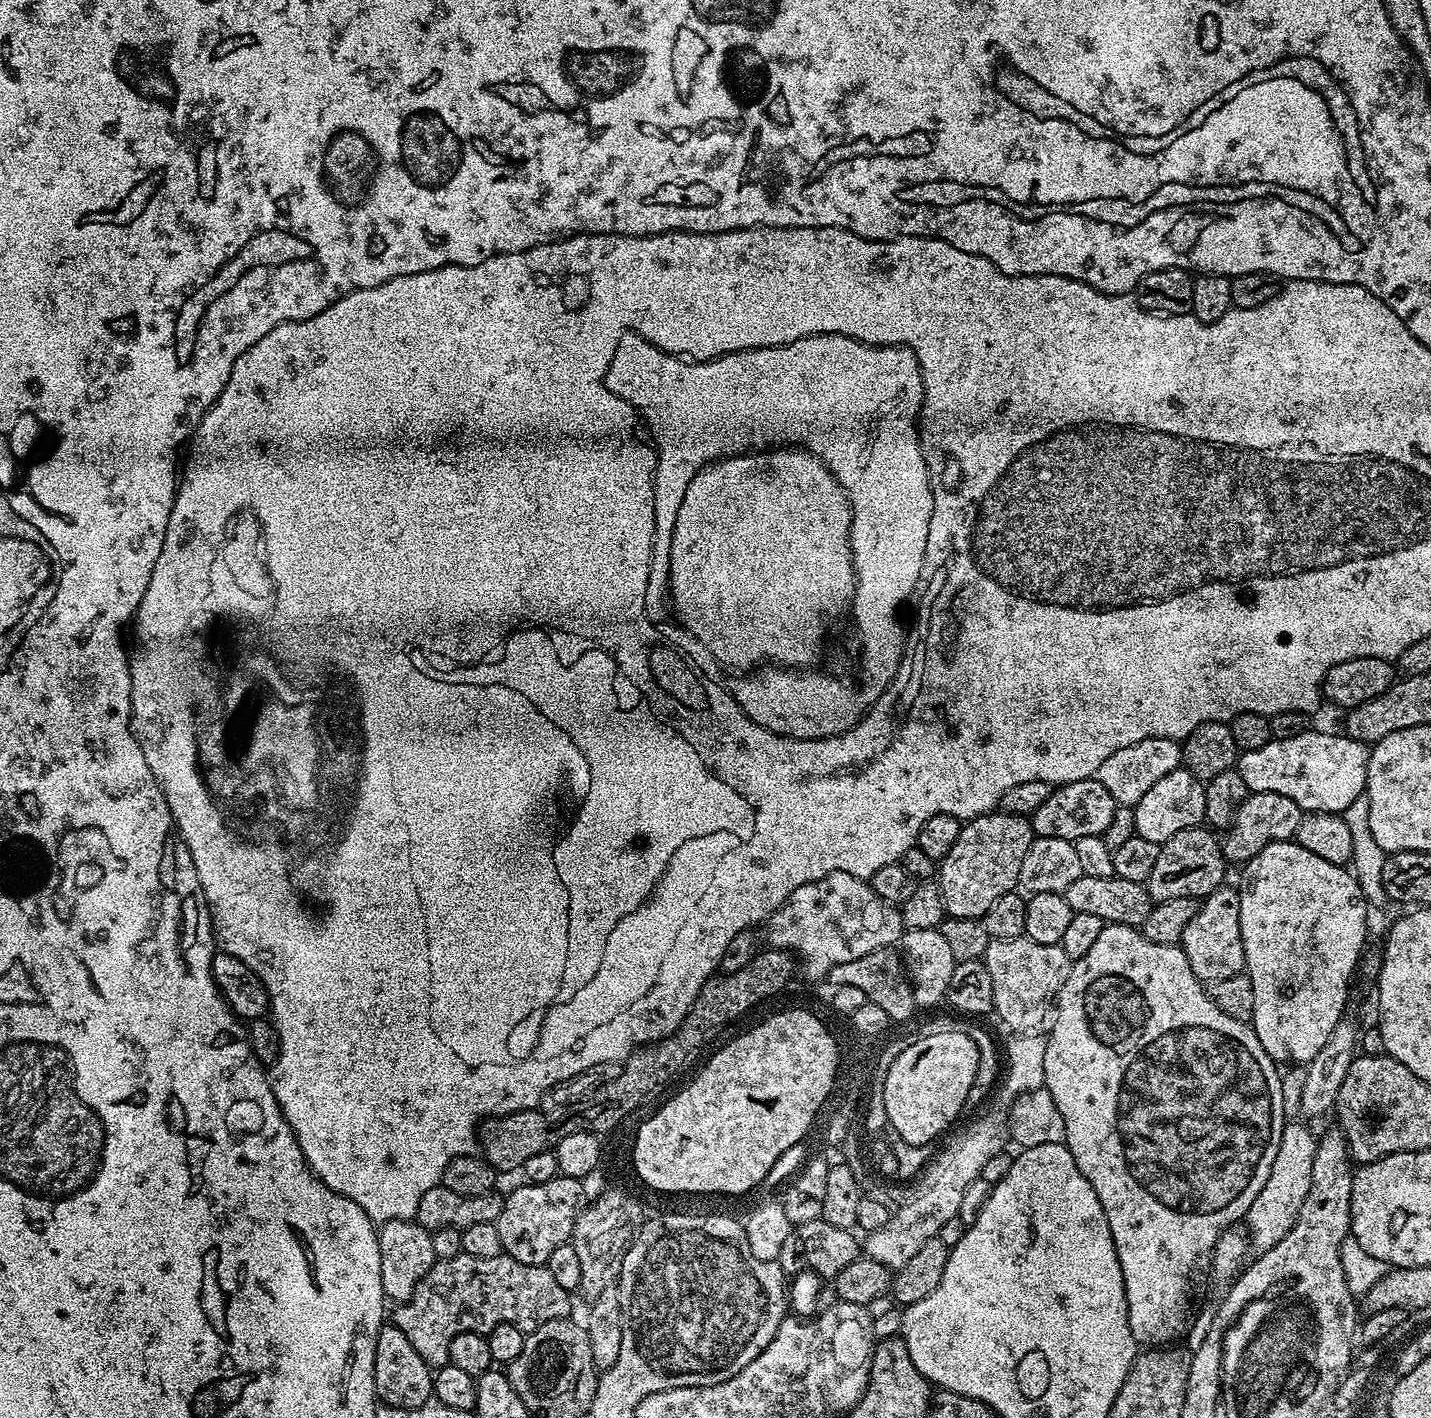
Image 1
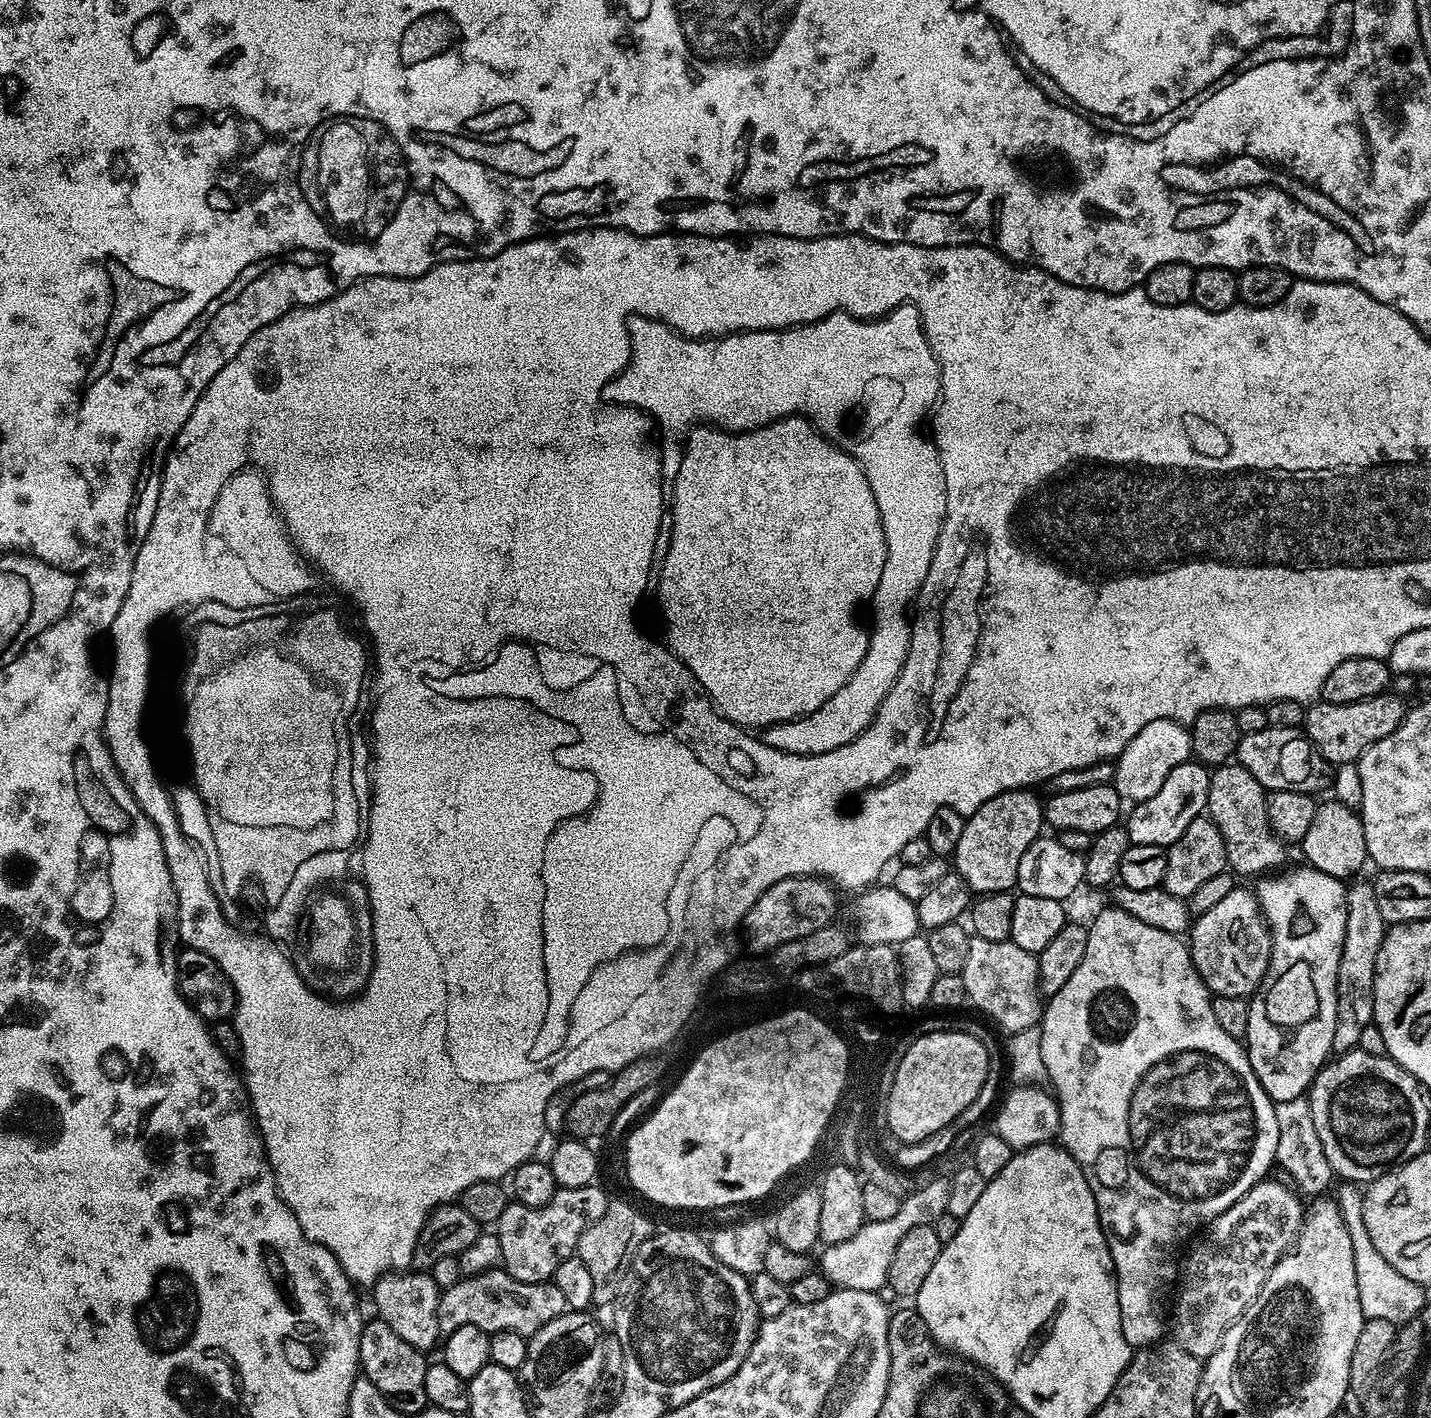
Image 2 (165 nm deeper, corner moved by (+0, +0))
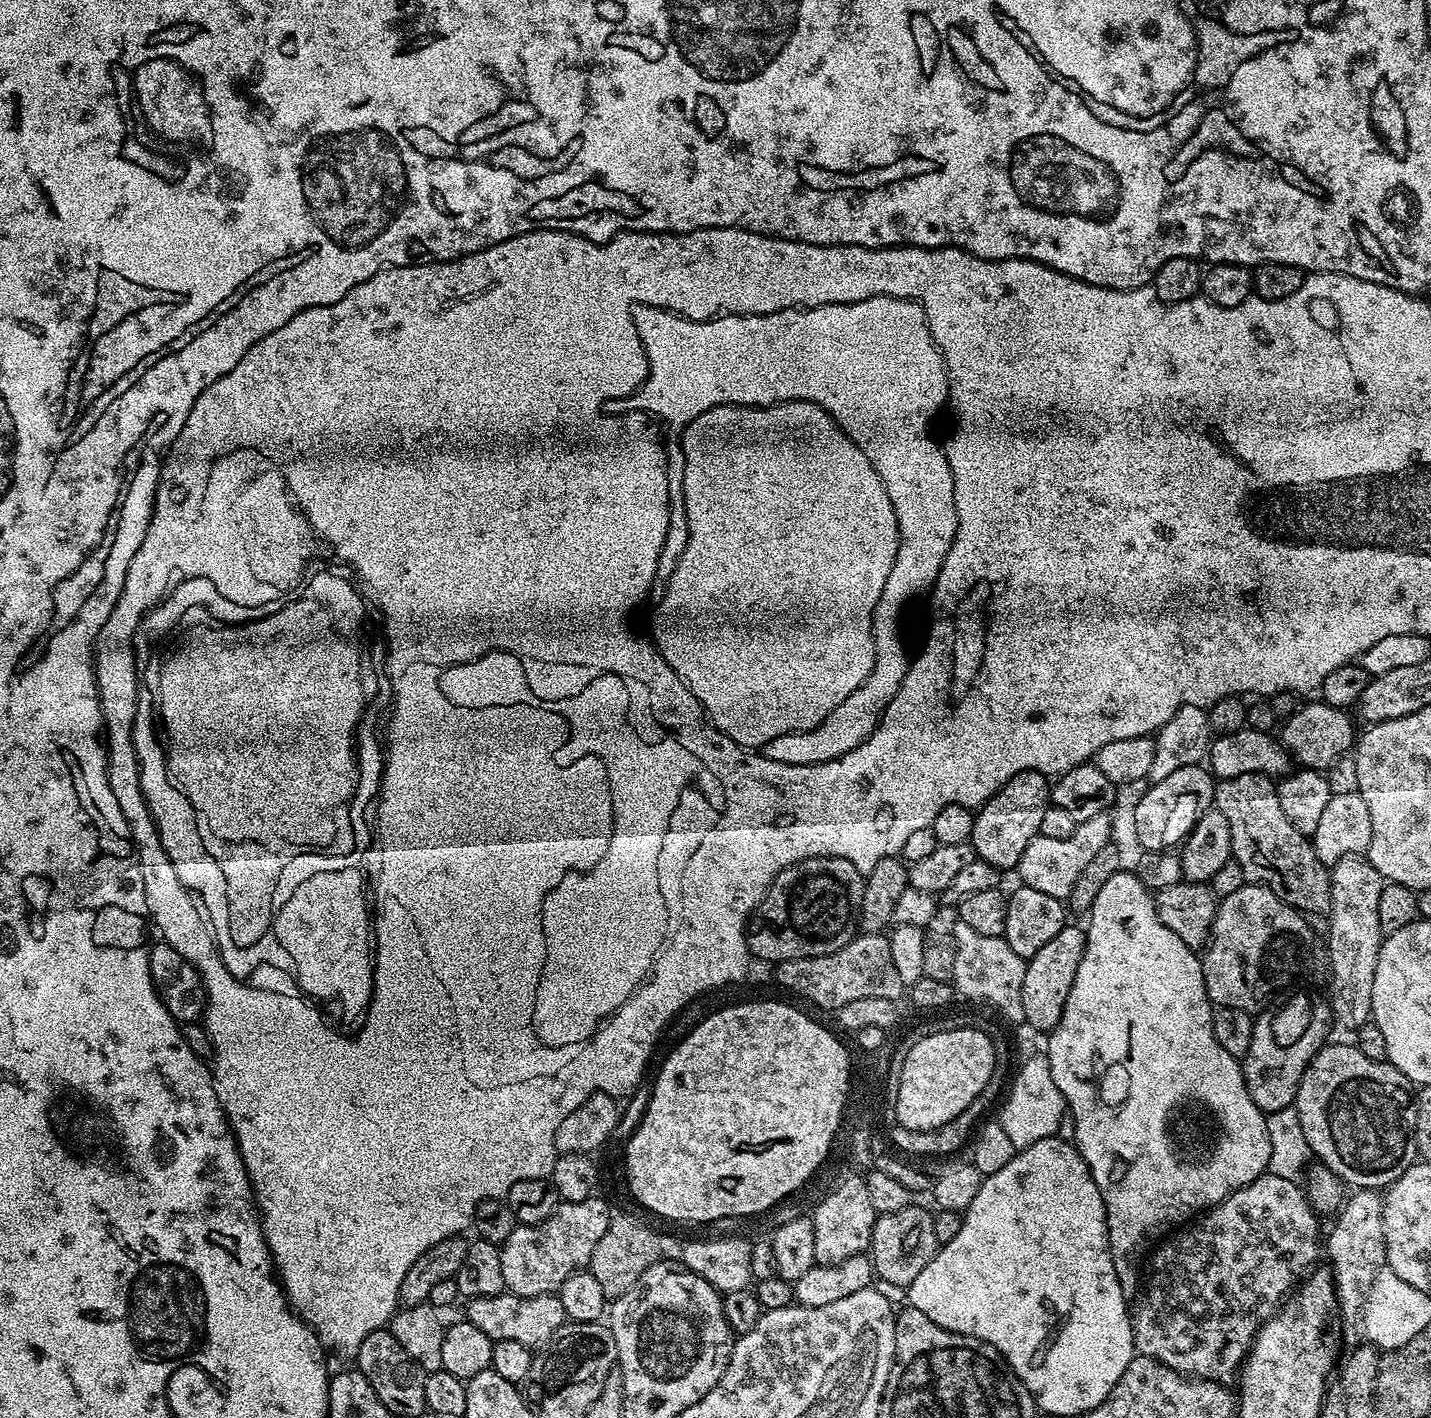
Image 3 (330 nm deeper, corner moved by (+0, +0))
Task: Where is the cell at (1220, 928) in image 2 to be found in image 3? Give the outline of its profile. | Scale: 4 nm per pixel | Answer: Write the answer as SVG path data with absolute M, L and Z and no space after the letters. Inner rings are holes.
M1246 882L1242 890L1234 890L1234 894L1223 897L1212 923L1212 934L1202 952L1204 985L1213 1005L1260 1014L1279 988L1284 988L1291 980L1314 971L1316 964L1323 965L1326 960L1325 945L1303 919L1307 920L1297 909L1278 899L1269 888L1264 888L1261 884Z

